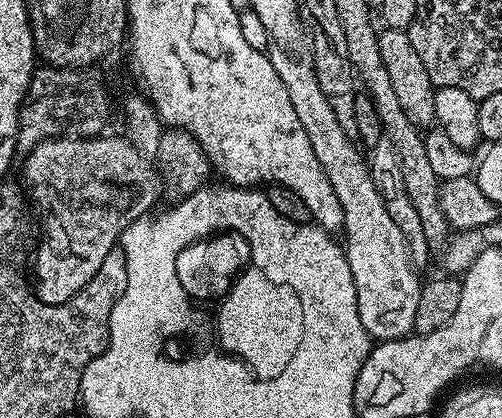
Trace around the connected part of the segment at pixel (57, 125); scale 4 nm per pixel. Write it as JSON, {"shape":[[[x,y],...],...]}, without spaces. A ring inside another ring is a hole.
{"shape":[[[94,68],[35,69],[18,113],[18,150],[29,152],[49,138],[99,137],[110,118],[110,90],[98,72]]]}

